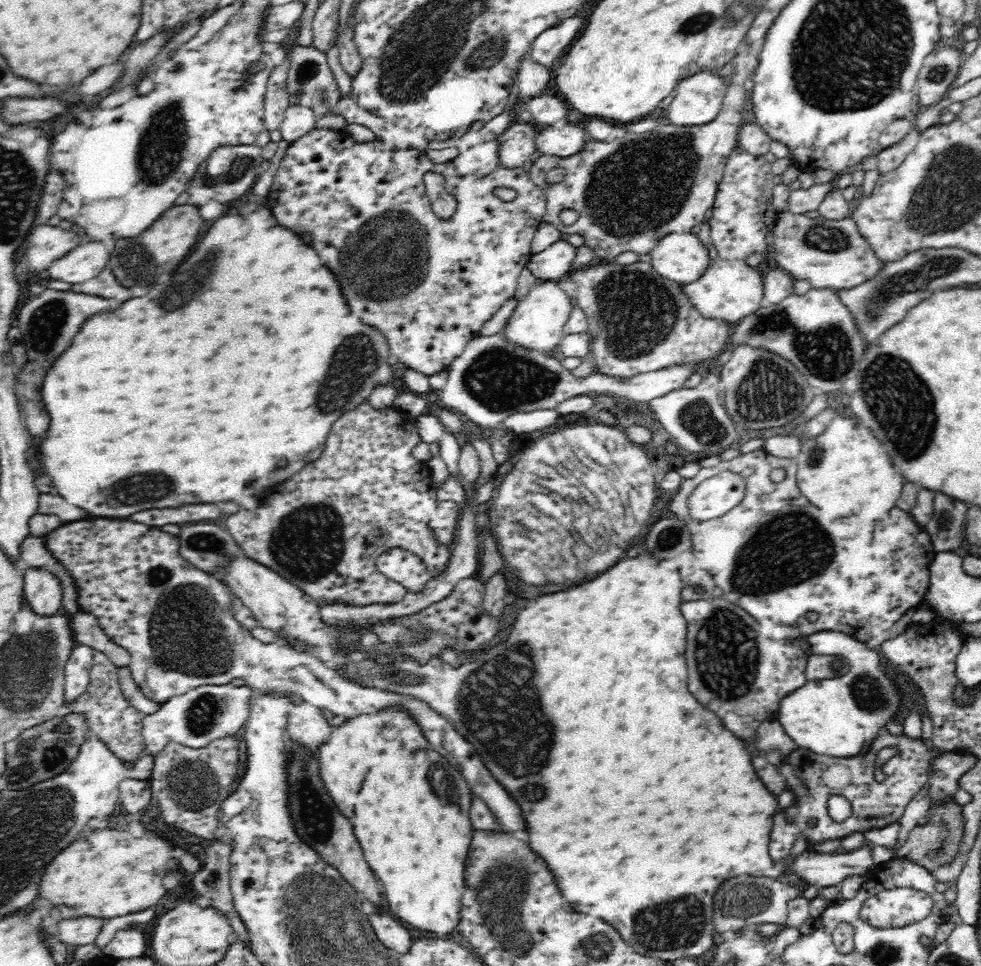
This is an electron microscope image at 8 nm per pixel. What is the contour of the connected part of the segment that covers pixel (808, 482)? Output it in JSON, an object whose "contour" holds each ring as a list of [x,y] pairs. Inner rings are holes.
{"contour":[[[836,415],[828,428],[820,428],[816,436],[805,436],[798,457],[798,487],[812,502],[830,516],[858,516],[864,522],[880,520],[896,506],[906,480],[896,472],[882,442],[856,416],[847,419]],[[836,496],[836,508],[834,508]]]}

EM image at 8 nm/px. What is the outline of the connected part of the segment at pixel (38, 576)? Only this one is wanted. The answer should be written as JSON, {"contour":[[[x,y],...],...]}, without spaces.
{"contour":[[[28,567],[24,576],[24,594],[36,612],[51,615],[62,607],[62,585],[54,572],[44,567]]]}

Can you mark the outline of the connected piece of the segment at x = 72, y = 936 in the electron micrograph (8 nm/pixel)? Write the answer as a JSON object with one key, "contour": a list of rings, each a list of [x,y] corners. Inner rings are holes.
{"contour":[[[92,916],[64,920],[64,924],[60,922],[60,928],[58,928],[58,939],[69,947],[86,946],[86,944],[91,944],[102,932],[104,924],[106,924],[104,918],[100,920],[100,918],[92,918]]]}

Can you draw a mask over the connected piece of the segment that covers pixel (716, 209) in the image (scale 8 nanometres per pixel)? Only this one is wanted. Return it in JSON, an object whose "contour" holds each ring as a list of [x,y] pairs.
{"contour":[[[740,146],[732,151],[708,221],[710,238],[720,257],[729,260],[742,260],[744,257],[746,260],[753,252],[762,253],[768,247],[766,234],[772,232],[779,218],[779,213],[773,210],[772,188],[776,184],[770,165],[766,158],[754,156]]]}

